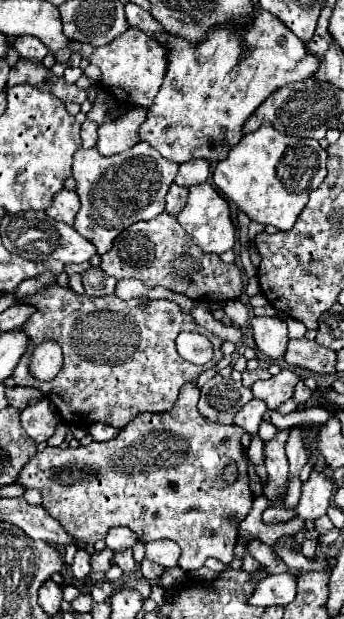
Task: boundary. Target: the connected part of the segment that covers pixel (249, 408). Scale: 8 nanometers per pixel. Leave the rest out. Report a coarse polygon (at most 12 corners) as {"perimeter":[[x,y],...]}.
{"perimeter":[[250,399],[234,417],[250,435],[258,433],[266,403]]}

